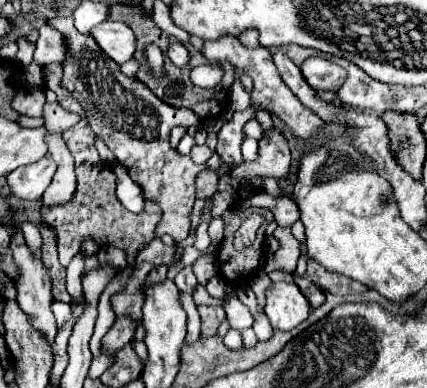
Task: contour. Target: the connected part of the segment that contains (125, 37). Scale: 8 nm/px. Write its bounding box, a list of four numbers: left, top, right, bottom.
[91,21,135,63]

